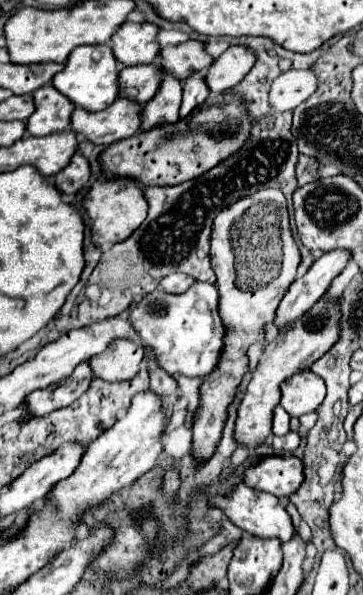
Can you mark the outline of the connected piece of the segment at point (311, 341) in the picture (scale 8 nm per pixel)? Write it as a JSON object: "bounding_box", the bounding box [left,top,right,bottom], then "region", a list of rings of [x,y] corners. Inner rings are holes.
{"bounding_box":[234,301,340,449],"region":[[[318,301],[308,313],[304,313],[304,317],[284,327],[278,333],[278,337],[264,347],[256,369],[250,373],[250,381],[246,385],[242,403],[238,407],[238,417],[234,427],[234,439],[238,445],[256,449],[272,435],[274,407],[280,403],[280,383],[300,371],[310,369],[310,365],[338,341],[338,333],[340,333],[338,321],[340,321],[338,303]]]}

